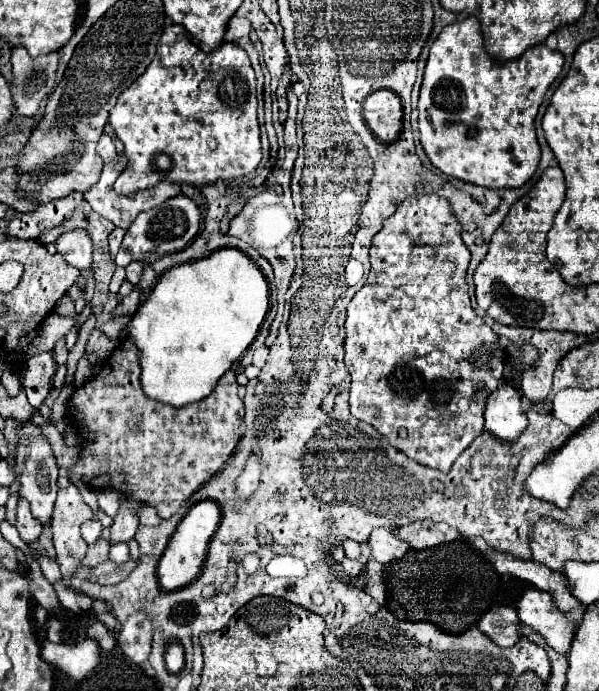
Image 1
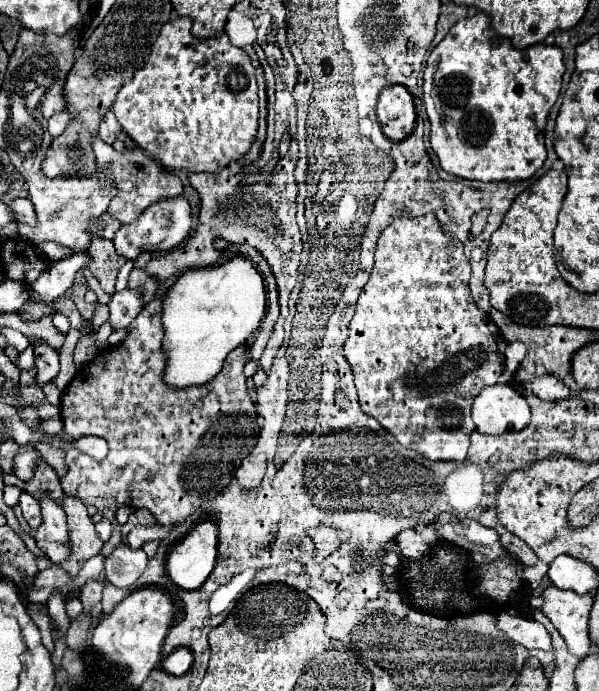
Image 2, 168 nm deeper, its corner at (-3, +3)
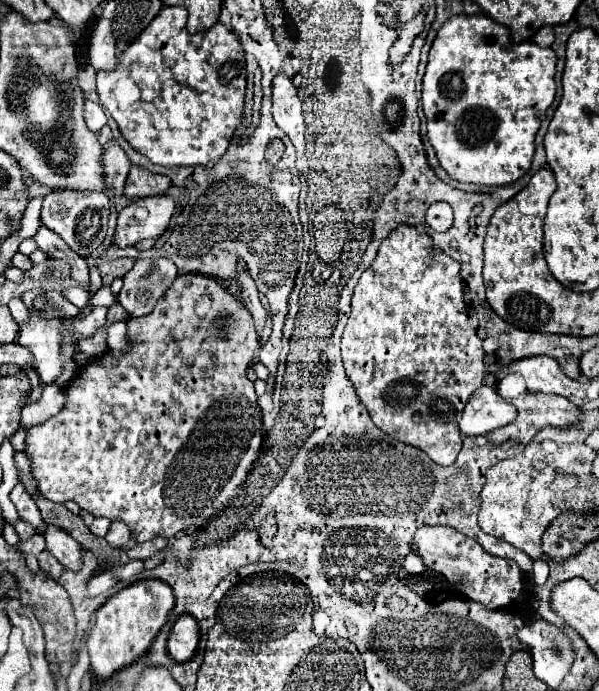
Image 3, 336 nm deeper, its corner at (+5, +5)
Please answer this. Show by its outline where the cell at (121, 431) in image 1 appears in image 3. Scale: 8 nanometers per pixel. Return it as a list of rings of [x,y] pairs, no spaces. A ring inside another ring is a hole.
[[[187,273],[179,275],[171,289],[159,299],[155,309],[145,315],[145,317],[135,317],[127,321],[129,335],[137,337],[133,343],[133,349],[125,353],[123,357],[113,357],[111,353],[103,353],[95,359],[89,361],[87,367],[79,369],[77,377],[69,383],[67,391],[67,405],[63,411],[59,411],[55,417],[45,421],[43,425],[31,427],[27,435],[27,457],[31,461],[31,469],[35,479],[39,481],[39,491],[43,497],[65,503],[65,501],[77,501],[81,509],[89,511],[93,517],[105,517],[111,521],[123,521],[131,535],[135,537],[137,543],[153,539],[153,535],[163,535],[167,539],[177,537],[179,533],[189,533],[189,531],[203,531],[209,527],[213,519],[223,515],[237,497],[243,495],[247,487],[247,477],[249,473],[257,467],[259,459],[267,451],[267,441],[265,435],[261,433],[263,429],[263,415],[257,405],[257,395],[253,389],[253,381],[247,379],[247,369],[255,357],[255,351],[259,349],[259,335],[255,331],[253,317],[249,309],[231,293],[227,293],[213,277],[199,275],[199,273]],[[223,313],[231,313],[231,323],[227,327],[227,337],[215,337],[213,335],[213,321]]]

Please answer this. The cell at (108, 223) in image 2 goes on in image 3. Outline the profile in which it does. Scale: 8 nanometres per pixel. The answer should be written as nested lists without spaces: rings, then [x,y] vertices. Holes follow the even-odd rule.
[[[51,191],[41,209],[41,221],[47,229],[55,231],[77,255],[85,257],[91,251],[95,251],[107,233],[107,219],[109,219],[109,197],[107,193],[55,193]]]

